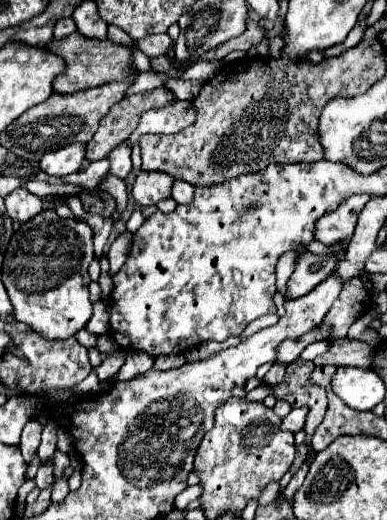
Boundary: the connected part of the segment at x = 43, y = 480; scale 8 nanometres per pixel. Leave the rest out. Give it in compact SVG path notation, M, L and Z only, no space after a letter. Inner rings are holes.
M53 460L51 462L47 462L47 464L43 464L43 466L39 466L39 472L37 472L37 476L35 476L35 484L37 484L37 488L49 488L51 486L51 482L53 482Z

